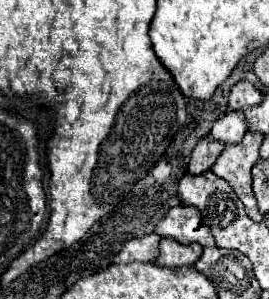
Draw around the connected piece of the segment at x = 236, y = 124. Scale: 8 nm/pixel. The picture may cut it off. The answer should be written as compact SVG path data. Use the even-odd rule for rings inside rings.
M240 110L228 112L222 118L218 118L210 132L214 140L220 140L224 144L238 144L244 134L246 134L246 120L244 120L244 112Z

